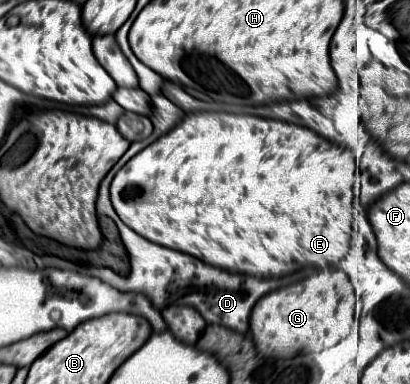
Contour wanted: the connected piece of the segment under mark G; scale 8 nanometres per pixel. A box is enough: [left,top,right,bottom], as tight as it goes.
[251,270,355,358]

